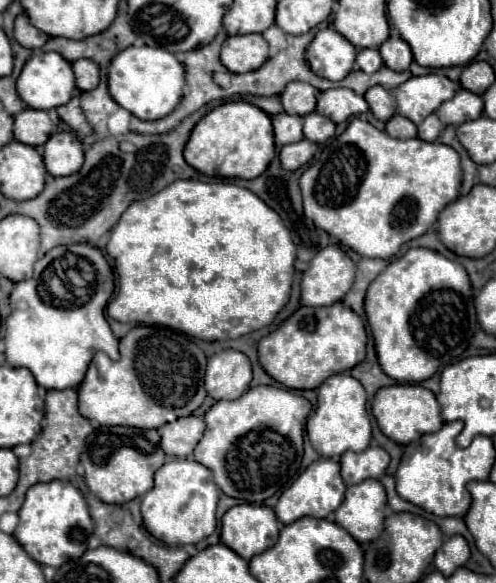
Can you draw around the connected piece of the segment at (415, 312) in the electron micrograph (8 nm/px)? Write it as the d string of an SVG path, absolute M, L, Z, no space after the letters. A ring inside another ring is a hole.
M425 247L409 249L403 257L391 261L369 283L365 295L365 313L369 329L375 337L375 349L377 349L377 359L381 369L389 377L397 381L409 381L409 383L425 381L439 367L459 361L477 329L473 293L471 293L467 271L459 263Z

